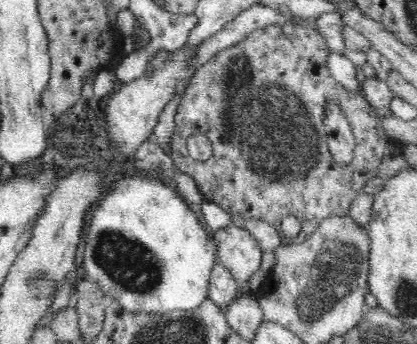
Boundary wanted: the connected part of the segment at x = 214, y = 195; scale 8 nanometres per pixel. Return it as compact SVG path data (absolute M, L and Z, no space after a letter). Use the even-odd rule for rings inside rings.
M283 21L283 23L267 24L263 28L250 32L249 35L246 35L233 46L217 51L215 55L211 56L205 63L202 63L196 69L193 79L191 79L184 93L176 101L172 115L173 127L169 137L171 143L169 143L169 149L164 153L173 161L173 167L177 171L181 171L181 175L187 175L187 177L195 180L195 185L201 190L206 201L214 201L218 205L222 205L224 209L228 210L230 215L239 215L248 219L263 220L265 223L269 223L276 229L283 244L298 244L302 242L306 237L309 237L309 234L325 217L345 216L354 197L378 173L378 167L381 165L384 155L386 155L386 139L388 136L376 120L375 109L355 91L348 90L343 84L339 84L338 81L329 77L325 66L322 64L327 52L329 51L324 47L322 39L314 32L314 28L309 23L298 22L291 24ZM333 106L336 106L340 114L348 121L354 137L355 153L349 166L341 165L333 160L331 151L328 149L325 117L327 117ZM197 134L205 134L211 140L211 157L207 161L195 160L188 152L188 139L191 135ZM285 217L296 217L299 223L301 223L301 231L299 231L297 237L286 237L282 232L281 225Z

